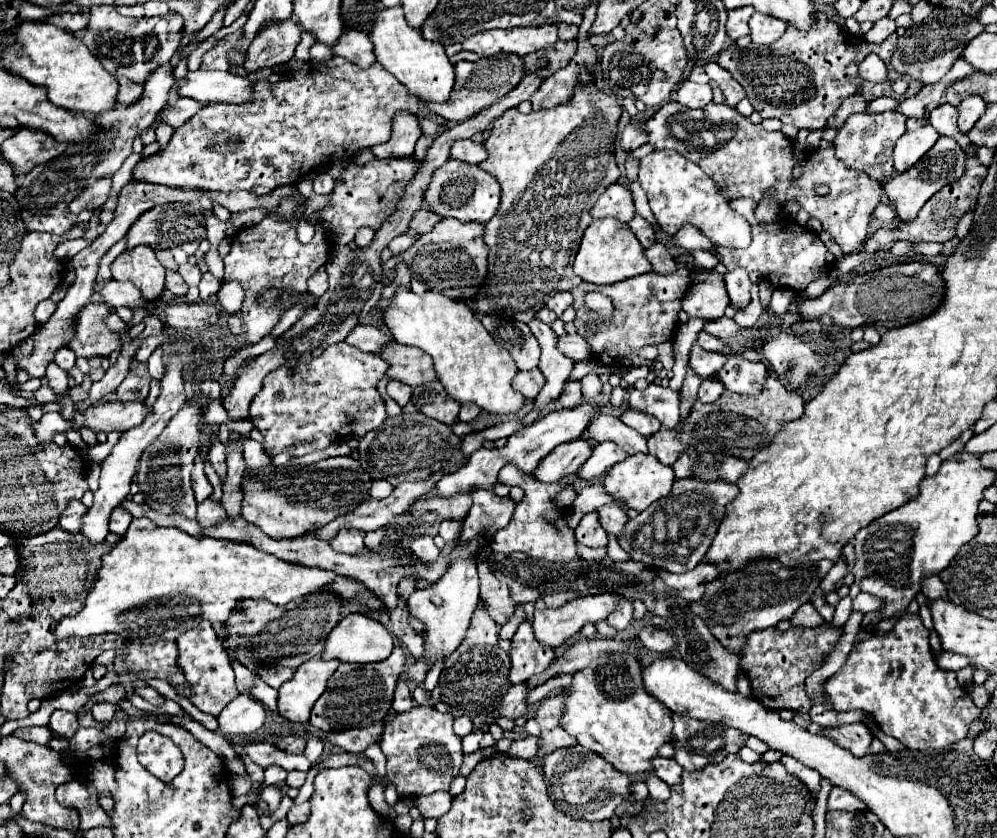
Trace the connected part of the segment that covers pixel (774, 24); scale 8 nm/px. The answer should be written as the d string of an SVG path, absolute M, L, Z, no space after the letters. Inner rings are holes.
M753 13L749 27L755 45L771 45L785 33L787 23L779 21L777 17L767 17L765 13Z

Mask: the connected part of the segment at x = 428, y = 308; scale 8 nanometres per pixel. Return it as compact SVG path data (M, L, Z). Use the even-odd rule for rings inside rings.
M397 287L383 311L383 321L397 343L419 347L433 357L437 377L455 401L477 403L481 409L495 415L517 413L525 407L525 397L511 387L511 379L519 371L515 361L507 349L493 341L465 301L433 291L415 295L407 287Z

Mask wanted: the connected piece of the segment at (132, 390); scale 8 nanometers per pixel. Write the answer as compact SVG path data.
M133 361L129 375L125 377L125 381L117 387L117 397L119 401L145 401L149 395L149 371L147 371L147 363L139 363Z

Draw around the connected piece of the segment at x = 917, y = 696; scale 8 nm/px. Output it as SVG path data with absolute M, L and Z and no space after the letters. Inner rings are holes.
M905 613L905 615L895 623L895 627L893 627L889 633L885 633L885 635L865 633L865 635L853 645L853 649L851 649L851 653L849 653L845 665L843 665L833 677L829 677L829 679L825 681L825 693L827 693L827 699L829 699L829 703L833 705L835 711L853 711L853 709L865 711L867 715L873 717L873 721L879 725L879 729L881 729L883 733L887 733L887 735L899 739L899 741L901 741L907 749L911 749L911 751L941 749L941 747L953 745L953 743L957 743L957 741L961 741L961 739L967 739L967 737L969 737L969 733L967 733L967 731L969 731L969 723L971 723L973 719L977 719L979 713L981 713L981 709L977 709L977 705L973 703L971 693L969 693L967 689L959 687L959 683L957 683L957 679L955 679L955 673L953 673L953 671L943 671L943 669L939 669L939 667L935 665L935 657L933 657L933 651L931 651L931 645L929 645L929 629L923 627L923 621L921 621L921 617L919 617L917 613Z

